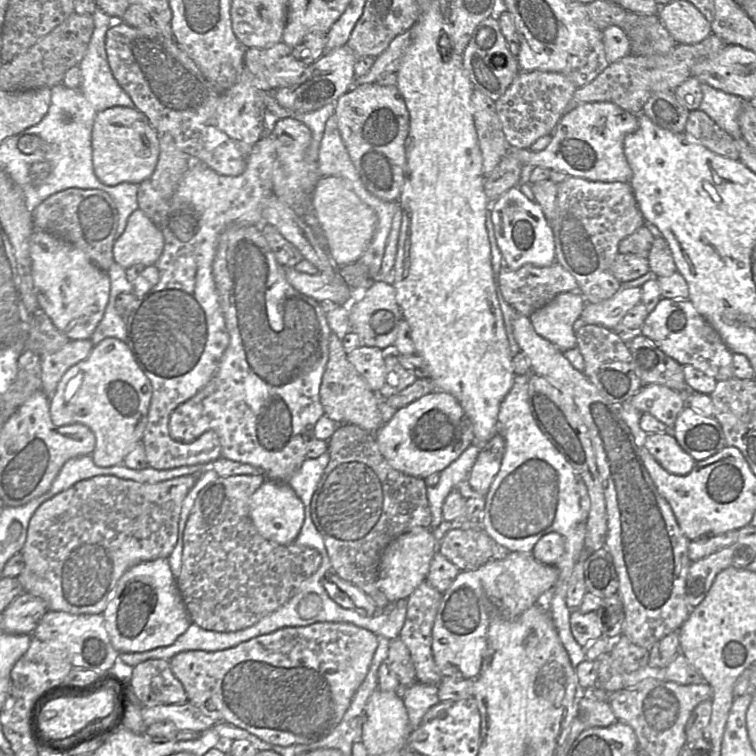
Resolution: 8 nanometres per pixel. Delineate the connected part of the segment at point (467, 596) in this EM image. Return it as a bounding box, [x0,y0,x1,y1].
[432,552,559,680]

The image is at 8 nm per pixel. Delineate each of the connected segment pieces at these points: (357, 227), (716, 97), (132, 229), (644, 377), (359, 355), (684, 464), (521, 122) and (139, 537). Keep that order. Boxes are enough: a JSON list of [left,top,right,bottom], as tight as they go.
[[312,176,376,266],[698,83,745,139],[113,209,164,269],[628,332,689,396],[347,345,385,392],[643,431,696,475],[495,71,577,149],[17,475,197,615]]

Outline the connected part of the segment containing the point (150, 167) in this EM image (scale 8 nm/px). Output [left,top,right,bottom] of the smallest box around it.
[92,106,158,186]

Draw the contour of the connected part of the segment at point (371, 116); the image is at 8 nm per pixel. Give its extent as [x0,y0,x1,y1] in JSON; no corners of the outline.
[334,85,409,201]

